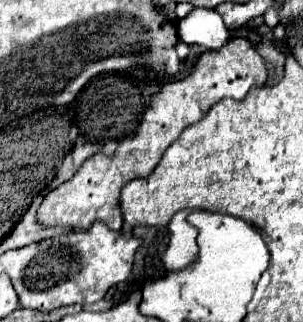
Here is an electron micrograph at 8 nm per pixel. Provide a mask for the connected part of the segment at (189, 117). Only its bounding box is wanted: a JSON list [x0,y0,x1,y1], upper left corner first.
[39,37,267,231]

